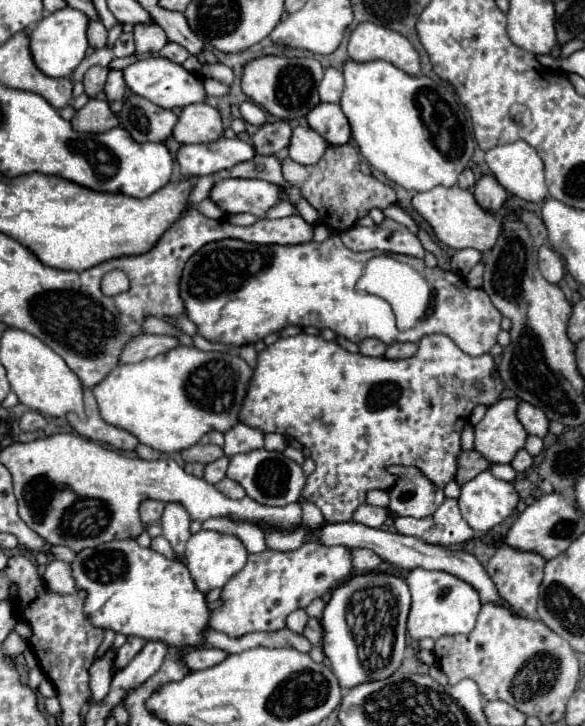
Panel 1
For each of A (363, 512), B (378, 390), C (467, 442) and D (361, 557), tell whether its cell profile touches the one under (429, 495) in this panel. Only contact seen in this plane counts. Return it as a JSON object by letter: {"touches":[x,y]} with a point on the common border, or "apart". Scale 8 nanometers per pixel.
{"A":{"touches":[387,513]},"B":{"touches":[422,474]},"C":"apart","D":"apart"}

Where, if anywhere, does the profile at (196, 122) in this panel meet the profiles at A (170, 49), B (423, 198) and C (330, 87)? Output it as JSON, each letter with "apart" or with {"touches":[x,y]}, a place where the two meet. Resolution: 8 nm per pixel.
{"A":"apart","B":"apart","C":"apart"}

